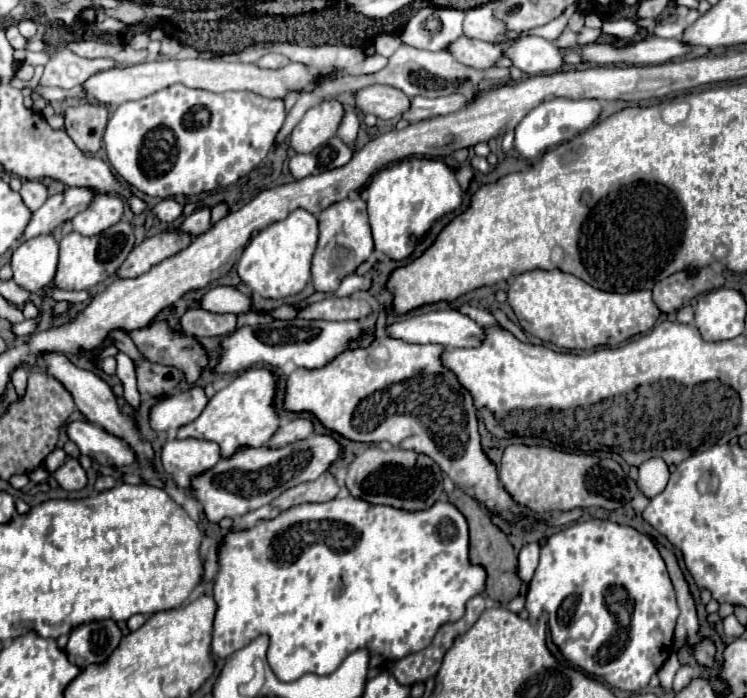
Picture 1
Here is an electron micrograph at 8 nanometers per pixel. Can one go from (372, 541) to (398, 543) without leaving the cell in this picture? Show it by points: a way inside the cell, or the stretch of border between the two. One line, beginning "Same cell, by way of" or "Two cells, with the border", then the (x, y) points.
Same cell, by way of (386, 545)

